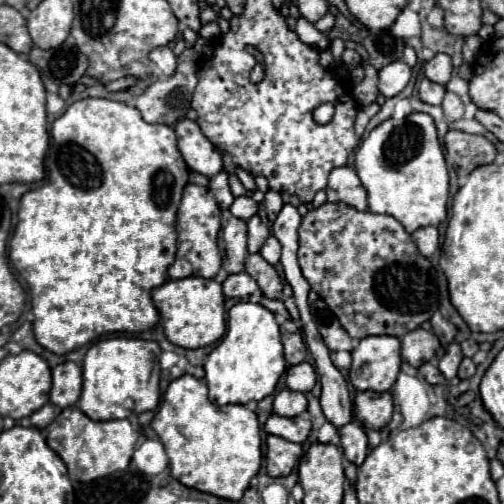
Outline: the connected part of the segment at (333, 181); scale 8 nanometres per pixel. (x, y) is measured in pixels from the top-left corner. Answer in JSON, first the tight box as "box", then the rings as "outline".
{"box":[325,165,367,211],"outline":[[[351,165],[333,169],[325,191],[327,191],[327,201],[331,201],[331,203],[345,201],[347,205],[351,205],[359,211],[367,211],[367,191],[361,185],[361,181]]]}

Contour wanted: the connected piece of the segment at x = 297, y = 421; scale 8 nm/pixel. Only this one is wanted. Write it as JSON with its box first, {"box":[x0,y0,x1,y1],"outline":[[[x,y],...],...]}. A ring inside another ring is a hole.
{"box":[265,415,311,443],"outline":[[[271,415],[265,423],[265,431],[271,435],[279,435],[293,443],[305,443],[305,439],[309,437],[309,431],[311,431],[311,421],[303,415],[299,415],[299,417]]]}

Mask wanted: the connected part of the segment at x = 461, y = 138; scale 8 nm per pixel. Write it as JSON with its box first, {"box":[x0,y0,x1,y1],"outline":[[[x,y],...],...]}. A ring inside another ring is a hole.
{"box":[445,129,497,177],"outline":[[[451,129],[445,135],[445,151],[459,177],[467,177],[475,167],[489,165],[497,157],[497,149],[491,141],[481,135],[469,135],[457,129]]]}

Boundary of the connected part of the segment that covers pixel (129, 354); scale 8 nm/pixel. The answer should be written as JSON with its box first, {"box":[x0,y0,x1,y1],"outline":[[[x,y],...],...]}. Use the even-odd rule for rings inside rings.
{"box":[77,337,161,421],"outline":[[[113,337],[93,343],[83,359],[83,393],[77,407],[93,421],[127,419],[131,413],[139,415],[143,411],[153,411],[159,405],[159,375],[161,375],[159,355],[161,347],[155,341],[145,341],[145,339]]]}

